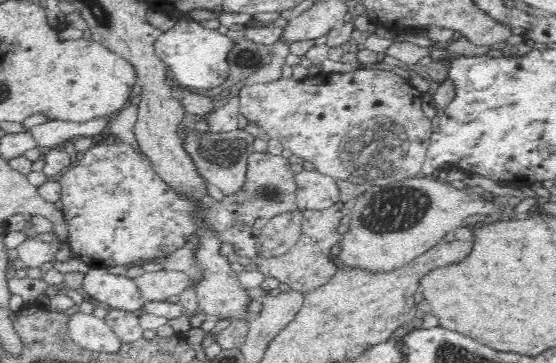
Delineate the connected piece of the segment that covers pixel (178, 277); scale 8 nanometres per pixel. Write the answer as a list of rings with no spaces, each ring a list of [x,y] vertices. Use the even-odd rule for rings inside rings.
[[[169,268],[159,271],[144,271],[136,278],[141,294],[147,299],[168,299],[172,295],[179,295],[186,287],[186,274]]]

